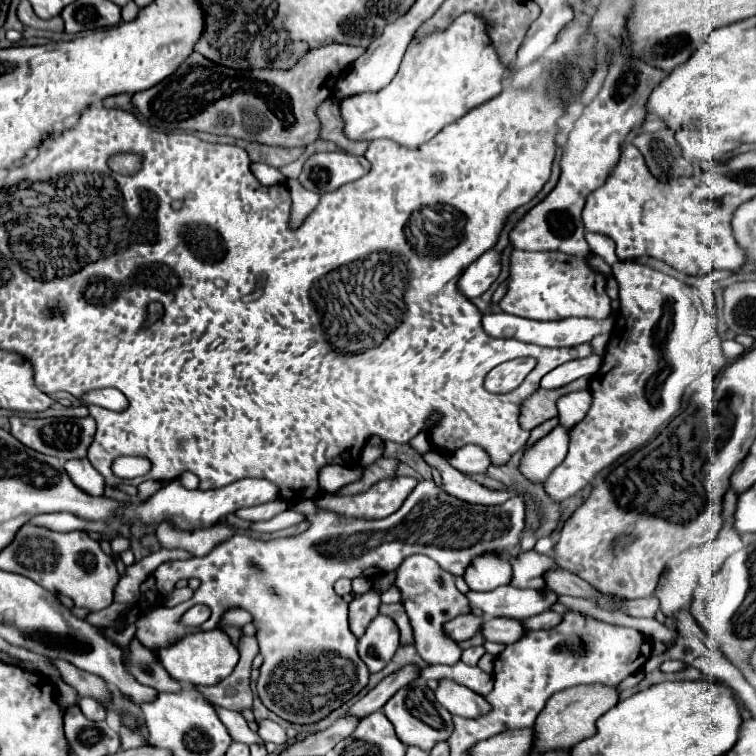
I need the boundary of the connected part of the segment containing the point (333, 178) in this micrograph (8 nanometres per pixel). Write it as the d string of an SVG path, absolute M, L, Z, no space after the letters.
M320 152L306 160L298 180L306 190L326 194L366 176L368 172L370 162L364 156L350 156L348 152Z

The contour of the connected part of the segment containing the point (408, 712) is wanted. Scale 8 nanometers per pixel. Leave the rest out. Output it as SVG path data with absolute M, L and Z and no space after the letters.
M420 680L400 688L382 708L382 712L386 714L386 718L394 724L396 734L400 738L400 742L404 742L406 746L418 746L426 752L430 752L434 748L434 744L444 742L450 738L450 734L454 732L454 722L452 722L452 714L436 700L434 692Z

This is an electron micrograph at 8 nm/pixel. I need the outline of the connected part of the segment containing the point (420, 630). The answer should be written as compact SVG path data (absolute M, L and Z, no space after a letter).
M416 554L406 558L402 566L398 566L394 586L402 594L400 602L414 628L414 646L420 658L426 664L456 664L462 656L462 648L458 646L458 642L454 642L452 638L444 634L444 624L448 620L454 620L460 614L468 614L470 606L468 606L466 594L462 594L456 588L454 576L442 570L432 558L424 554Z

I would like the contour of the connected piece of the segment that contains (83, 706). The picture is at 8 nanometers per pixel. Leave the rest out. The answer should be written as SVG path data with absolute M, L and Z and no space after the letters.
M80 698L80 710L90 720L106 720L106 710L100 706L100 702L94 702L94 698Z

